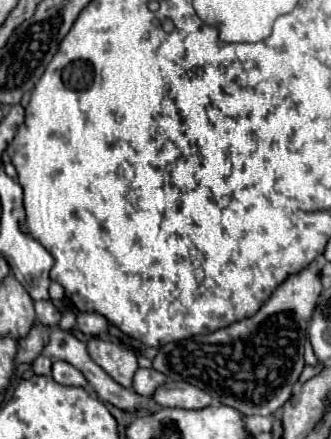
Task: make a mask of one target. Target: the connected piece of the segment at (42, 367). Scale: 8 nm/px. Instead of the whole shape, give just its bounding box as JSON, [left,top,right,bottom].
[33,354,51,376]

